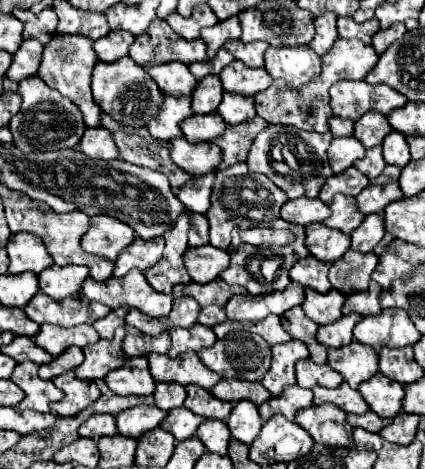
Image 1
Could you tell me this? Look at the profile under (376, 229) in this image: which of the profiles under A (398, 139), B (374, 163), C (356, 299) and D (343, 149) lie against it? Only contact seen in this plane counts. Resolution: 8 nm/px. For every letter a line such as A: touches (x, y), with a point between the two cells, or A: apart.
A: apart
B: apart
C: apart
D: apart

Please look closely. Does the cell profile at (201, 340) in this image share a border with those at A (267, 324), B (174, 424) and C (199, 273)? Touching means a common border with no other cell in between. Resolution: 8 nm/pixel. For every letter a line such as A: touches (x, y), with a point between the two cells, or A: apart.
A: apart
B: apart
C: apart

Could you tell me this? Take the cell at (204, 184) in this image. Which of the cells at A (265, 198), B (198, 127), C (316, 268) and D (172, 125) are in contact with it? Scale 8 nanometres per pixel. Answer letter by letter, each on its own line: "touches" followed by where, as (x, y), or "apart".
A: touches (210, 193)
B: apart
C: apart
D: apart

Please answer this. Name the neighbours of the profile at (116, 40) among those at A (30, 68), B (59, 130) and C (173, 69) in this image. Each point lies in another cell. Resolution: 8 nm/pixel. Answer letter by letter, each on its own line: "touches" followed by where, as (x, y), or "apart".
A: apart
B: apart
C: apart

